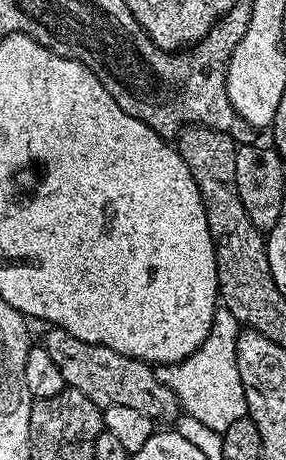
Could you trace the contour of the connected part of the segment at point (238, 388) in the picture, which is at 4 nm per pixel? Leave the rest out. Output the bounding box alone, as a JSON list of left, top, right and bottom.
[159,306,247,433]

